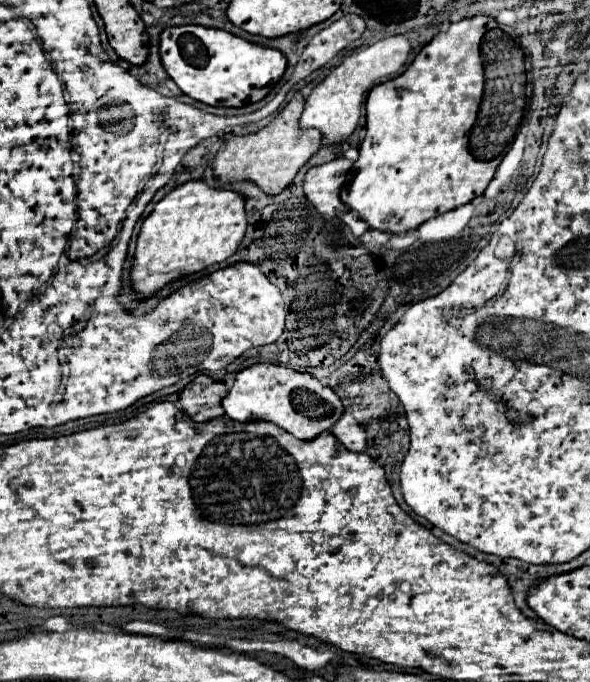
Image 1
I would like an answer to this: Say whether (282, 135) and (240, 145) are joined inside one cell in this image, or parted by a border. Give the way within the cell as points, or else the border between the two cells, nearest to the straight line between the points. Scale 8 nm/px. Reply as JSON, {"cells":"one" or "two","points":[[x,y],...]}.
{"cells":"one","points":[[261,142]]}

